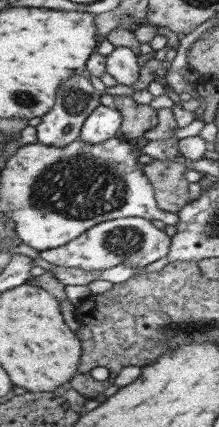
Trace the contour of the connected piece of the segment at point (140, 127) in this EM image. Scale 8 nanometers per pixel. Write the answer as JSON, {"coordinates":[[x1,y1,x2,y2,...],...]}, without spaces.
{"coordinates":[[115,96,115,107,123,113,121,136,129,141,144,137,147,130,159,124,158,110,149,104,139,104,131,96]]}

